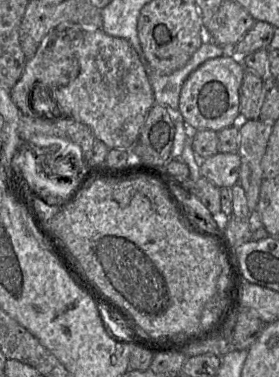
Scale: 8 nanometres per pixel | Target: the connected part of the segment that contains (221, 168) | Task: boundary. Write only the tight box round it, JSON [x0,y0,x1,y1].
[200,153,241,188]

